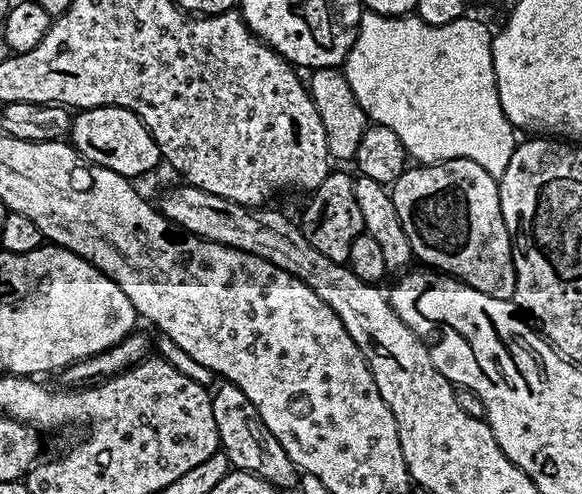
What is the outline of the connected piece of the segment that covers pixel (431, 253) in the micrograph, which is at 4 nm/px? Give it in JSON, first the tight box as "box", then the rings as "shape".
{"box":[391,160,514,299],"shape":[[[443,160],[436,164],[406,167],[404,174],[391,185],[391,195],[395,210],[399,210],[399,222],[403,222],[403,230],[407,230],[413,255],[425,263],[422,265],[448,274],[491,298],[514,299],[513,241],[503,222],[498,177],[487,174],[487,170],[473,160]]]}

